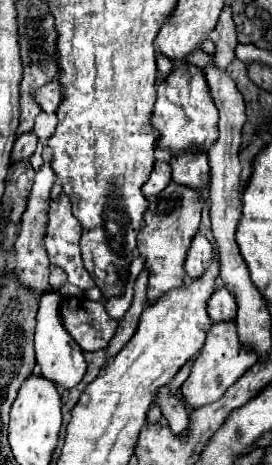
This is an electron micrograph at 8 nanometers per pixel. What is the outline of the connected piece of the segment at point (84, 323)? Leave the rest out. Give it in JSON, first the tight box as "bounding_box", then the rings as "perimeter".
{"bounding_box":[61,296,117,352],"perimeter":[[[85,296],[65,298],[61,302],[61,318],[73,340],[87,352],[105,348],[117,330],[117,320],[107,314],[105,306]]]}

